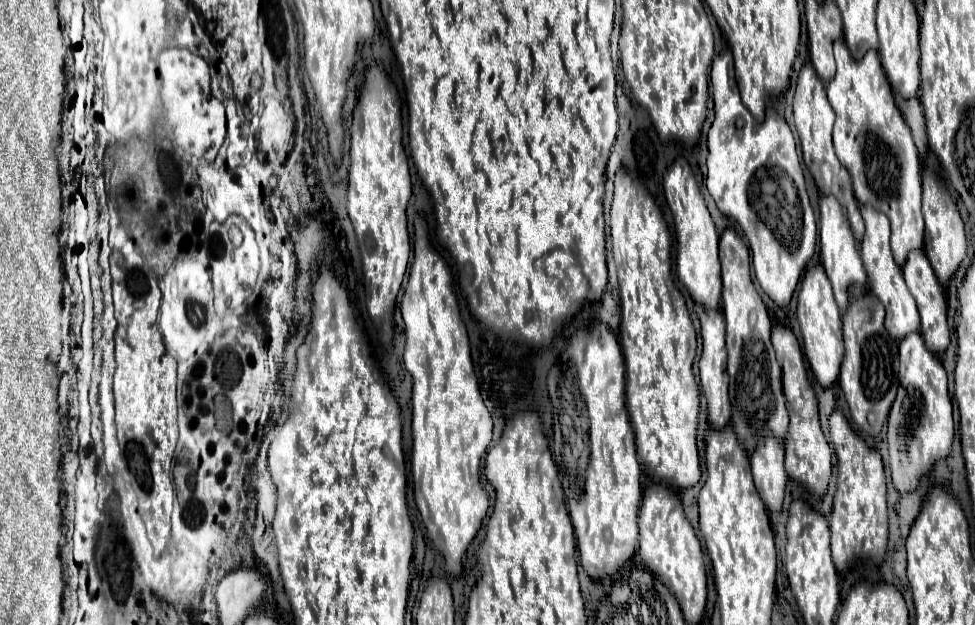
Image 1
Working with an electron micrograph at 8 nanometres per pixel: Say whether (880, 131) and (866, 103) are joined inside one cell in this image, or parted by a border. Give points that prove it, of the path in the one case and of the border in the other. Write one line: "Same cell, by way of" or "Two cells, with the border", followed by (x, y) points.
Same cell, by way of (873, 117)

